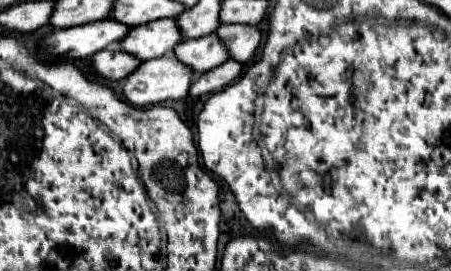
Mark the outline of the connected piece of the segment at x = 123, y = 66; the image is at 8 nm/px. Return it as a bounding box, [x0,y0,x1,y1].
[90,48,140,80]

